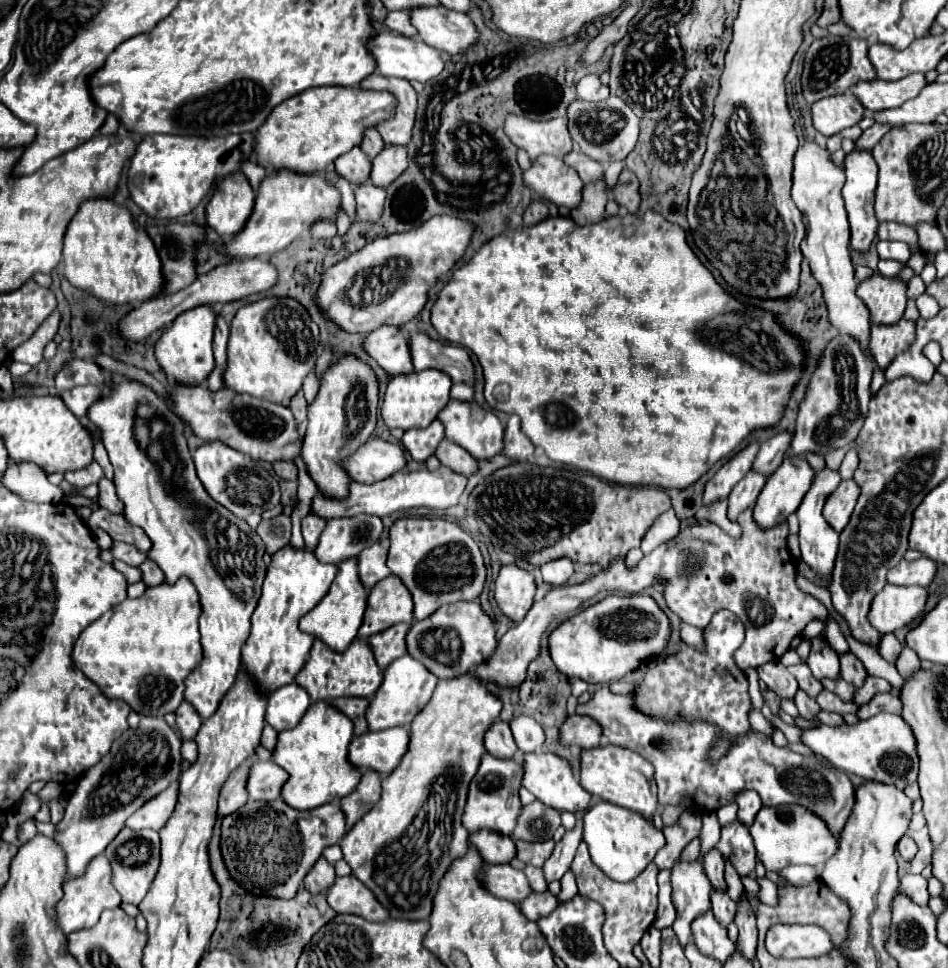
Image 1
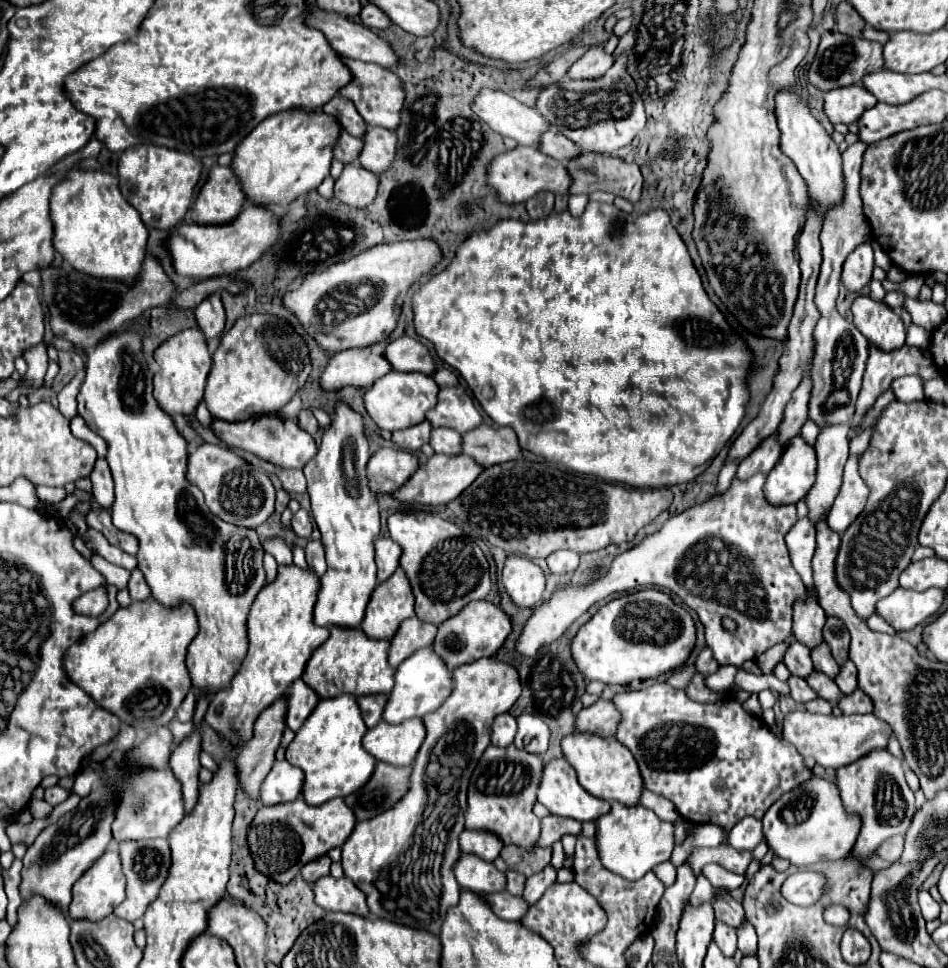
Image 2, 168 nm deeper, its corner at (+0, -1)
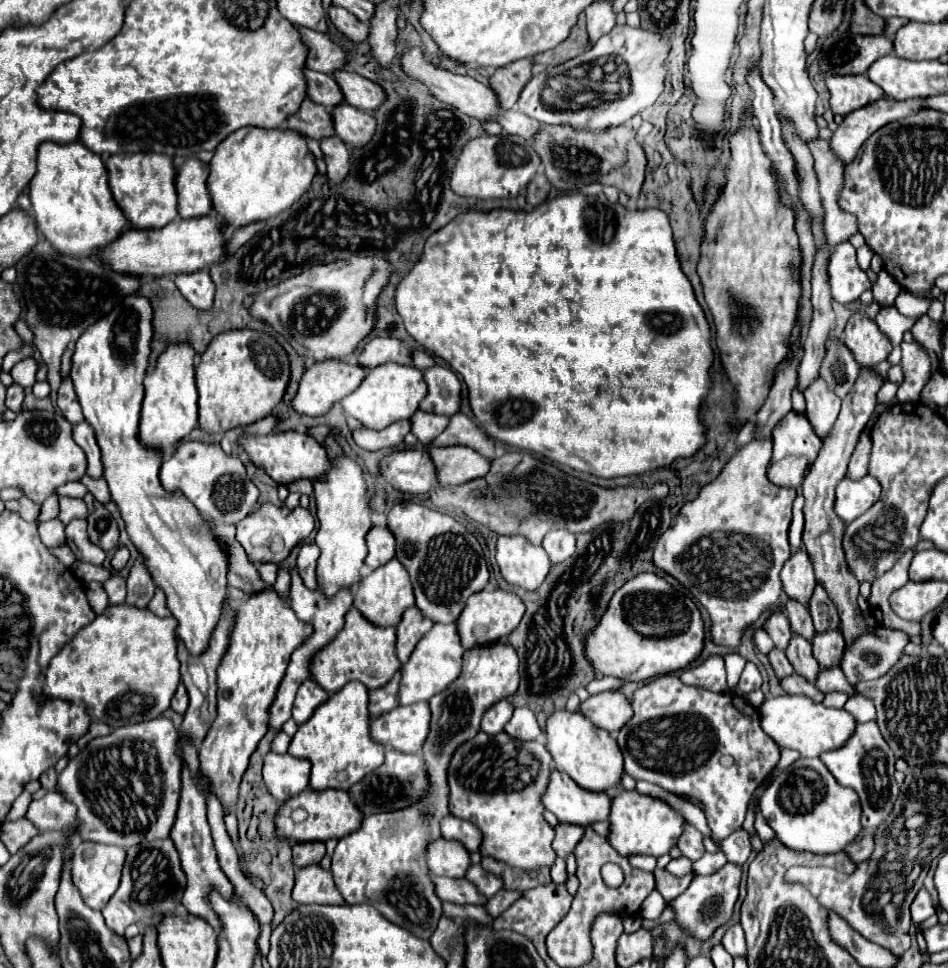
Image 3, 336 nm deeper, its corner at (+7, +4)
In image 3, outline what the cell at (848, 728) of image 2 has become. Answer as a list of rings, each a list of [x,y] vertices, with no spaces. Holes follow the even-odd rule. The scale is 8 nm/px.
[[[778,696],[766,698],[760,706],[760,728],[774,738],[780,748],[792,748],[800,752],[800,756],[818,756],[824,750],[836,750],[842,746],[854,730],[854,716],[850,716],[844,708],[828,708],[824,704],[812,702],[806,696]]]

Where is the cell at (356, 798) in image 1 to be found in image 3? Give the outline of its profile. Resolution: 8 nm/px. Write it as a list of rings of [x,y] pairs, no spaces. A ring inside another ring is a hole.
[[[390,748],[390,750],[386,750],[386,762],[380,768],[376,768],[372,774],[368,774],[362,782],[352,786],[350,796],[356,802],[356,806],[362,810],[362,814],[370,816],[376,812],[394,812],[394,810],[408,808],[408,806],[420,802],[420,798],[426,796],[428,788],[430,788],[430,780],[428,780],[424,760],[418,754],[402,754],[394,748]]]

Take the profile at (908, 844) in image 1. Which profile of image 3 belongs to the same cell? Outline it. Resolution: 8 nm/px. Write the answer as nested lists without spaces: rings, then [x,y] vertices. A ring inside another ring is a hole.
[[[864,834],[858,842],[854,840],[844,848],[844,852],[852,862],[864,862],[872,854],[872,834]]]

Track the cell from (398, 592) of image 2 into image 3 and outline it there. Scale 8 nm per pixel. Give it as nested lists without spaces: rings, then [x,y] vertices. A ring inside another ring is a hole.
[[[396,558],[368,572],[360,580],[354,594],[354,608],[358,608],[376,626],[396,626],[402,620],[404,610],[412,604],[414,604],[414,594],[412,594],[412,582],[410,582],[408,570]]]

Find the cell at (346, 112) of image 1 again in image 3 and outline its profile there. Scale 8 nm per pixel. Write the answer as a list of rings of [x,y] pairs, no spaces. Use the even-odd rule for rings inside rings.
[[[240,128],[216,148],[206,186],[224,228],[242,228],[288,210],[308,190],[314,174],[314,156],[298,132]]]

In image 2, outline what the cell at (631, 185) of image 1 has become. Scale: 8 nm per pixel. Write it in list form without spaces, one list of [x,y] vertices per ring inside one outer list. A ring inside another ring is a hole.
[[[583,153],[569,163],[573,177],[571,193],[609,191],[631,203],[639,201],[643,177],[637,163],[625,163],[615,155],[599,157],[595,153]]]

